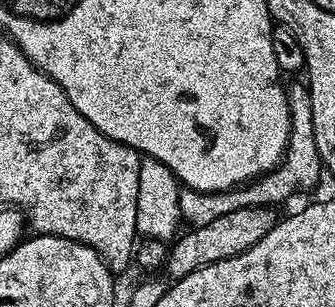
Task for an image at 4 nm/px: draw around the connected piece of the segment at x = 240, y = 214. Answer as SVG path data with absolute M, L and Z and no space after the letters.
M255 203L245 209L228 211L228 215L220 215L220 219L204 223L204 227L190 227L185 230L187 233L179 232L166 251L165 276L177 279L200 267L208 267L208 263L220 263L220 259L243 253L274 229L275 220L276 214L268 206Z

